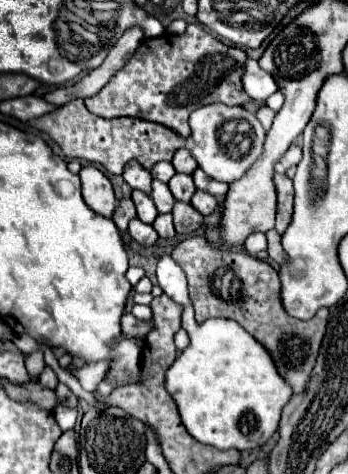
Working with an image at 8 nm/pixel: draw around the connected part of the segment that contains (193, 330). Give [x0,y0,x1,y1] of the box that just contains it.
[157,256,293,450]

